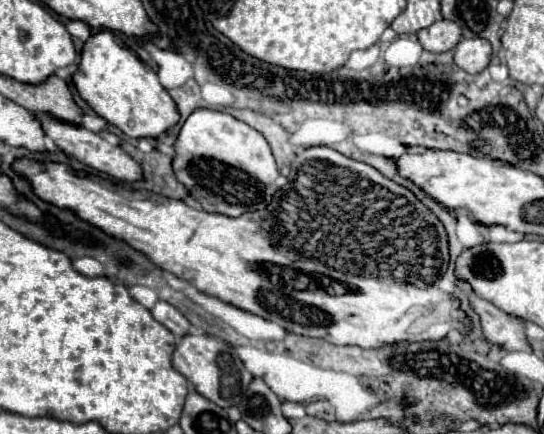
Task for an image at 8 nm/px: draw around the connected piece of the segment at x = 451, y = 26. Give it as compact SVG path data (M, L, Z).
M438 20L418 32L418 40L428 52L448 52L462 40L462 30L452 20Z

